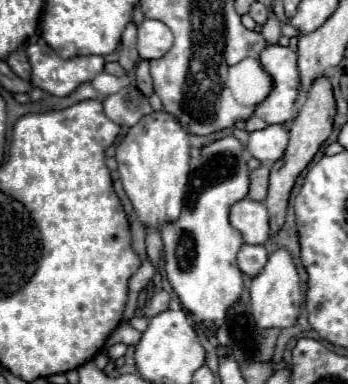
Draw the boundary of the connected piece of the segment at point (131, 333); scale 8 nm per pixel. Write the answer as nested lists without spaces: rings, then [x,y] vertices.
[[[124,320],[124,322],[122,322],[122,324],[112,332],[102,349],[102,353],[107,354],[107,350],[119,342],[128,344],[128,346],[130,346],[130,344],[138,344],[140,336],[142,336],[142,334],[140,334],[136,328],[132,328],[132,324],[130,324],[128,320]]]

